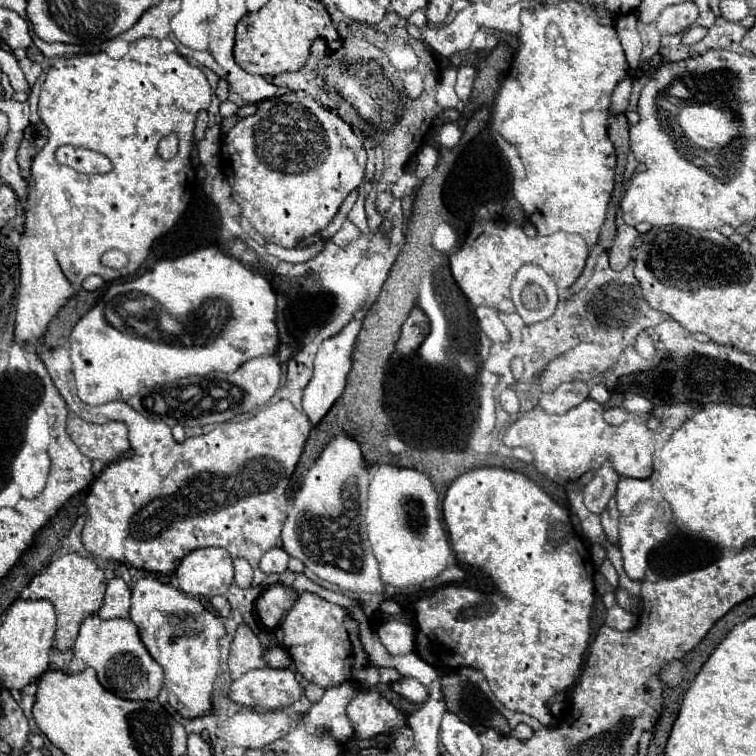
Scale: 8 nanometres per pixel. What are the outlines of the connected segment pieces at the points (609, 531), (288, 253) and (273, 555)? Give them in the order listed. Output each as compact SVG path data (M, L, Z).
M610 500L610 504L606 506L606 510L600 514L602 520L602 528L608 536L608 540L612 544L618 544L618 510L616 510L616 502Z
M316 240L310 246L302 246L302 248L284 248L284 246L268 242L266 252L276 256L278 260L284 260L284 262L308 262L322 250L322 246L324 246L322 240Z
M270 548L260 560L260 570L266 574L286 572L288 570L288 552L282 548Z

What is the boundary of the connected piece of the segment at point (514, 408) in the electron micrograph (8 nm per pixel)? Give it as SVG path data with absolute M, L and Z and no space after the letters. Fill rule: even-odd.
M508 388L508 390L504 390L502 394L500 394L500 404L502 404L502 408L508 412L508 414L518 414L518 408L520 408L520 404L518 404L518 398L516 398L516 392L512 390L512 388Z

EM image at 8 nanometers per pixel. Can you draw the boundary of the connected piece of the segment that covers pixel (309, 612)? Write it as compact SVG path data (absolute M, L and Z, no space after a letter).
M302 592L298 596L296 604L284 616L280 630L282 630L282 642L288 648L296 664L296 670L308 682L328 688L328 686L338 686L348 680L362 680L362 684L370 686L378 682L394 684L402 678L394 668L372 666L364 650L362 650L362 662L360 658L356 658L356 650L352 650L352 642L350 642L350 634L346 626L346 624L352 624L352 630L354 630L354 622L356 620L348 614L348 610L338 604L330 604L312 592Z

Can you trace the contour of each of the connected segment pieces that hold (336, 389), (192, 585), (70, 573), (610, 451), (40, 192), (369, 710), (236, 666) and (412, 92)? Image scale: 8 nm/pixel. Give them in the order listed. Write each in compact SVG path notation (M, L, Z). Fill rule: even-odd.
M360 310L356 314L356 318L344 326L342 332L324 340L318 346L318 354L316 354L316 360L314 360L314 376L308 382L308 386L304 388L304 396L302 396L302 408L308 414L312 424L318 424L326 416L326 412L340 398L340 394L346 386L346 374L350 370L350 364L352 364L350 358L352 358L352 350L354 350L354 344L356 344L356 336L362 328L362 318L364 318L364 310Z
M196 548L176 568L178 588L192 596L226 594L232 578L232 558L224 548Z
M70 552L66 556L56 558L44 572L34 576L28 588L32 594L30 598L44 598L44 600L50 600L54 604L56 618L58 618L56 648L64 652L64 650L70 650L74 646L82 620L100 610L106 592L106 576L104 570L92 558Z
M586 398L566 414L548 414L540 406L536 406L528 412L522 412L522 416L506 428L504 444L508 448L528 448L534 456L536 470L558 484L576 480L588 470L598 470L606 460L620 476L650 478L654 456L652 434L662 422L650 416L648 424L628 420L620 426L610 426L602 418L602 410L602 404L592 398Z
M138 38L134 42L130 42L130 50L124 58L120 60L112 60L106 52L96 52L96 54L80 54L80 56L72 56L72 58L56 58L52 60L52 66L48 68L48 74L46 74L46 80L42 84L42 90L40 90L40 97L38 102L38 116L41 122L44 122L50 136L48 136L48 142L46 146L32 158L32 182L34 182L34 188L32 194L34 196L34 204L32 204L32 212L36 216L36 226L38 230L46 236L46 240L50 242L52 246L52 252L56 254L58 258L58 264L62 266L62 272L66 274L66 278L72 282L72 284L82 284L82 280L90 274L98 274L102 276L106 282L114 280L114 278L122 278L122 276L130 276L130 274L136 274L136 270L142 266L144 258L150 253L150 248L154 244L156 238L169 232L174 224L178 223L178 218L182 216L182 212L186 210L188 206L188 198L190 198L190 186L192 186L192 178L190 178L190 172L194 168L194 162L192 162L192 150L194 150L194 122L196 122L196 116L200 110L208 110L210 106L210 98L212 98L212 88L210 88L210 82L206 80L204 72L198 68L198 66L192 66L184 56L180 56L178 52L170 52L170 54L162 54L160 50L160 42L156 38ZM166 134L178 134L180 138L180 152L170 158L170 160L164 160L158 156L156 148L158 148L158 142L166 136ZM62 144L70 144L70 146L80 146L80 148L88 148L88 150L94 150L108 156L114 164L114 168L106 174L80 174L72 168L66 168L66 166L60 166L54 158L54 152L58 150L58 146ZM110 248L116 248L116 250L122 250L128 254L130 262L126 268L122 270L112 270L112 268L106 268L100 264L100 256L110 250Z
M374 690L356 696L348 704L348 716L354 724L354 734L362 739L373 738L376 734L390 734L406 724L404 716Z
M246 624L238 626L236 636L232 640L232 648L230 648L230 660L228 660L230 676L236 680L248 670L266 668L266 666L268 664L264 660L264 648L258 636Z
M418 70L404 72L402 80L404 80L404 90L410 98L418 98L422 94L422 74Z

